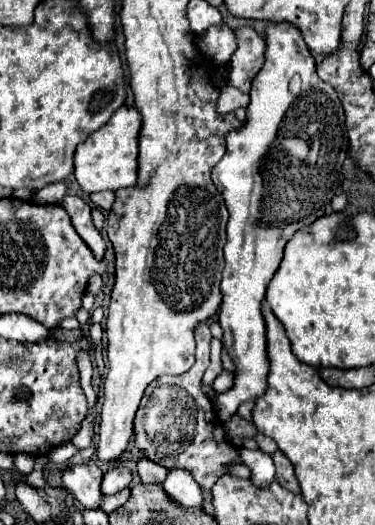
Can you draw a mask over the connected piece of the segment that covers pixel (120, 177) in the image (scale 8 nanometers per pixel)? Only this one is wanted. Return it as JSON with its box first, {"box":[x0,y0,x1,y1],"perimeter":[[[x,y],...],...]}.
{"box":[74,105,142,191],"perimeter":[[[122,105],[110,121],[92,133],[86,141],[76,147],[74,153],[74,177],[82,191],[116,191],[136,181],[136,159],[138,159],[138,133],[142,127],[142,117],[136,107]]]}

